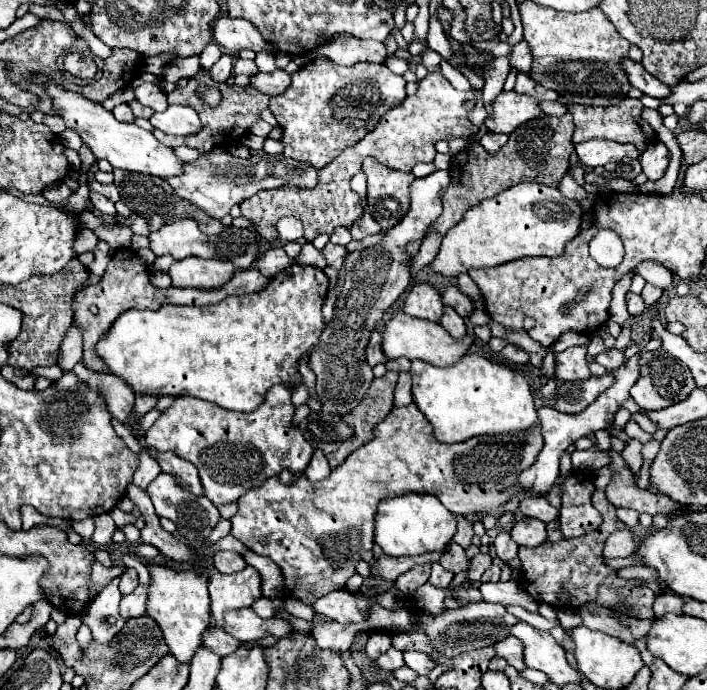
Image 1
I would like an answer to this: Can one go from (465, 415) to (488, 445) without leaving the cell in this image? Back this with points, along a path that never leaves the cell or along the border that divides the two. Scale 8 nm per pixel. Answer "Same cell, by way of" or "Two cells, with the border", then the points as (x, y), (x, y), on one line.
Two cells, with the border (459, 443), (464, 442), (465, 440), (469, 440), (469, 438), (474, 438), (477, 436), (523, 433), (534, 430), (536, 427), (539, 428)

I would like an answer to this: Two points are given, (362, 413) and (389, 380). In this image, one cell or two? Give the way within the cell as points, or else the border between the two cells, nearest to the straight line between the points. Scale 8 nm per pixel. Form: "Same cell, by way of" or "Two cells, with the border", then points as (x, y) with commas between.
Same cell, by way of (369, 407)

